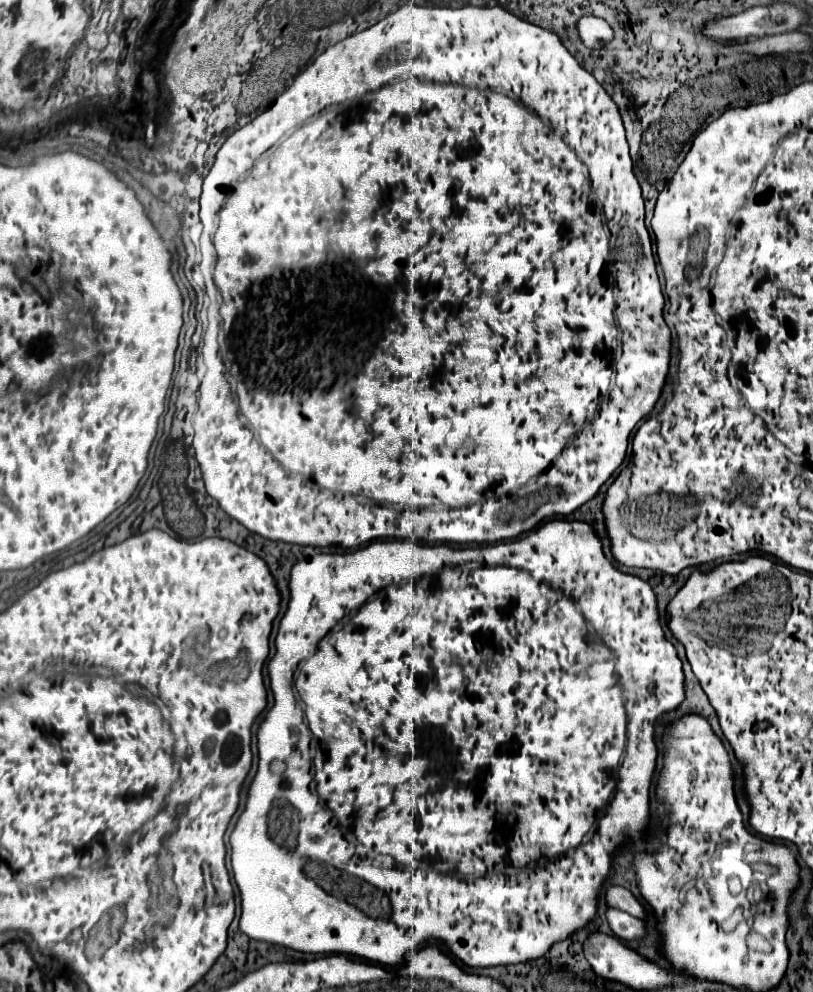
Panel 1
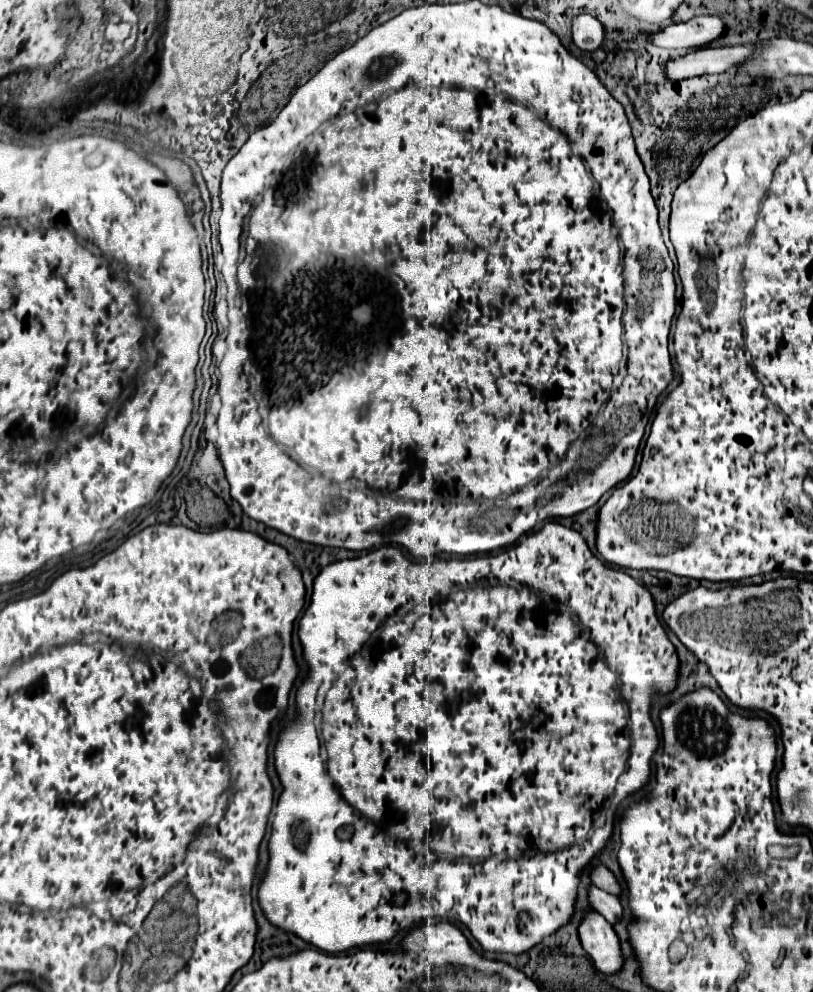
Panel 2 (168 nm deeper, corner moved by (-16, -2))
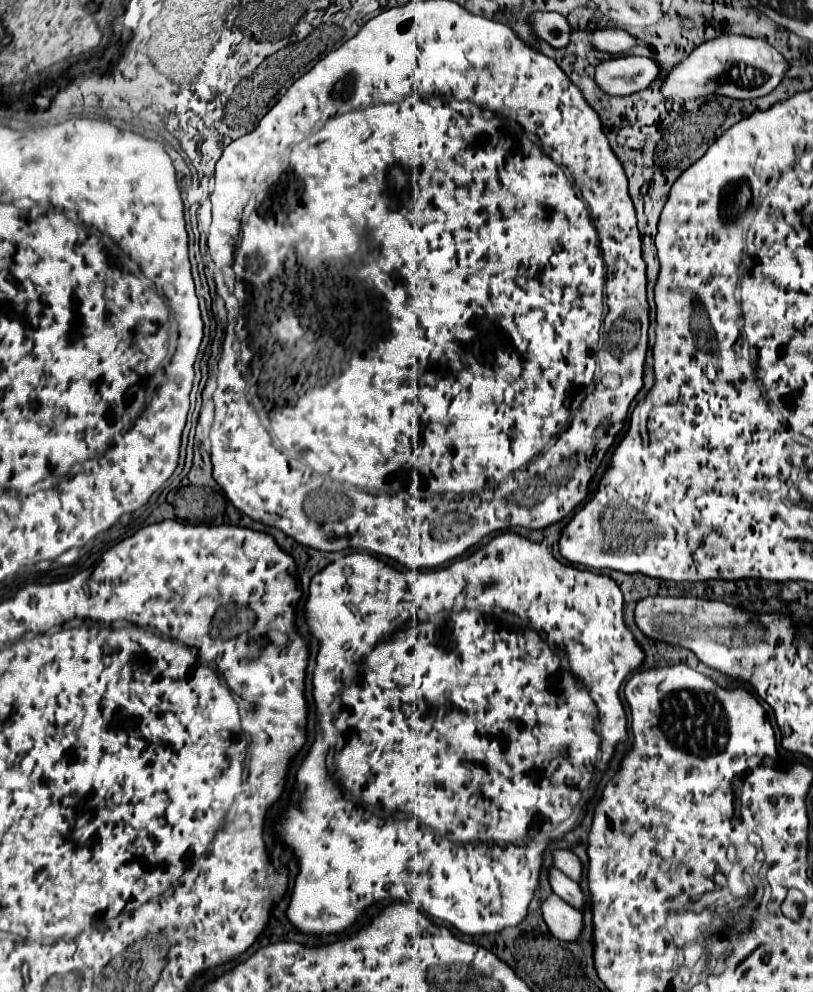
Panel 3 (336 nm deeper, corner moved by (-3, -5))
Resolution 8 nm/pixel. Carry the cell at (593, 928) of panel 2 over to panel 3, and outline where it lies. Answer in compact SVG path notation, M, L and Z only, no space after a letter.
M551 894L543 904L541 904L541 916L543 922L547 924L549 932L559 938L559 940L577 940L581 928L583 928L583 918L581 912L573 906L569 906L565 900L561 900L557 894Z

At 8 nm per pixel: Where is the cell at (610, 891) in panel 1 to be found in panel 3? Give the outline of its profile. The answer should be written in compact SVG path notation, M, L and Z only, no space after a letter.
M553 850L553 866L565 872L571 880L581 880L581 862L571 850Z

